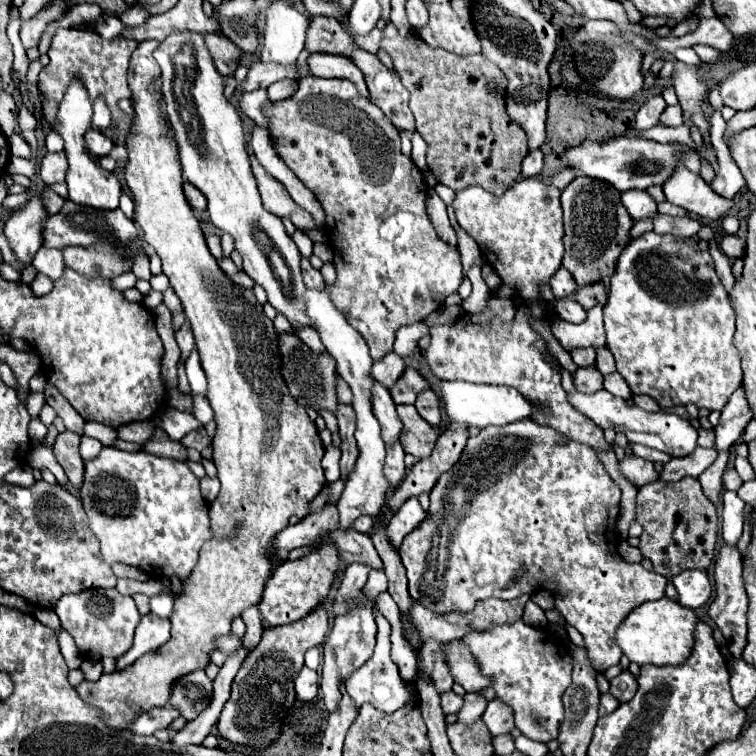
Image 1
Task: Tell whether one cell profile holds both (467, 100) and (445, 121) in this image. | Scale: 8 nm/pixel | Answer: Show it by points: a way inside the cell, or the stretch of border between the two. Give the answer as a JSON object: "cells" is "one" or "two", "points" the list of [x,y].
{"cells":"one","points":[[453,110]]}

